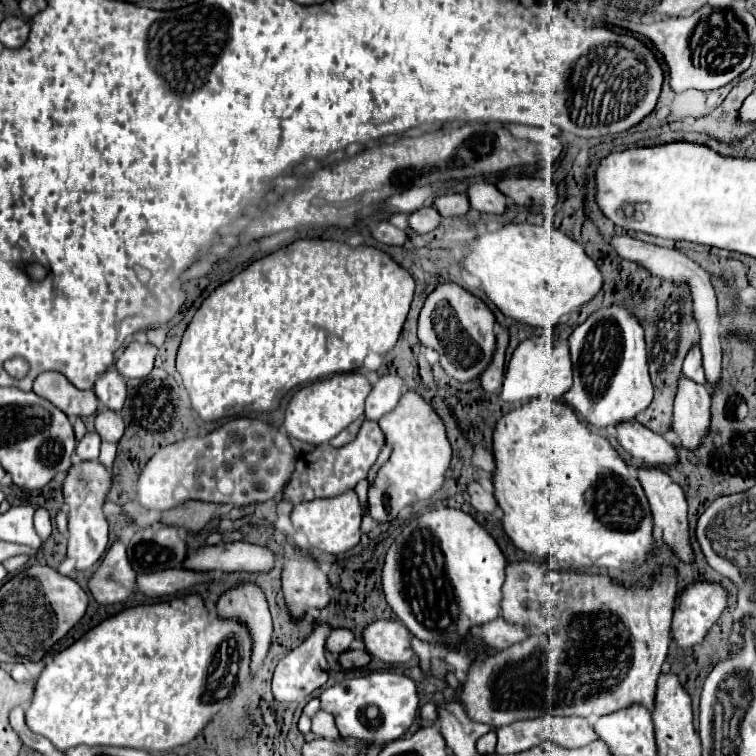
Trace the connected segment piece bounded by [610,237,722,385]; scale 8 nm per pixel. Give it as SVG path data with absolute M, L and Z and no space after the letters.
M612 237L610 239L612 247L622 259L636 261L644 265L650 273L676 281L676 283L688 283L690 285L690 295L694 301L694 311L696 311L696 321L700 327L700 347L702 347L702 357L704 357L704 371L706 371L706 381L716 383L716 377L720 375L720 359L722 359L722 349L720 349L720 335L718 335L718 305L716 305L716 293L710 283L710 275L692 259L688 259L682 251L670 249L670 247L658 247L652 243L644 243L632 237Z

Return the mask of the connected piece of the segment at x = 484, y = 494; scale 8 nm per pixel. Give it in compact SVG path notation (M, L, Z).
M470 481L468 487L466 487L466 493L468 493L470 503L472 503L472 507L476 511L484 511L484 513L494 513L496 511L498 503L496 503L494 495L488 493L488 491L484 491L478 481Z

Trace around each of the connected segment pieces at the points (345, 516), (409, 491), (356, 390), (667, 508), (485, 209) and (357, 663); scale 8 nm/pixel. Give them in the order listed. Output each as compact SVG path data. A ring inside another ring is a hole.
M348 489L336 497L298 503L294 505L294 511L292 511L292 525L294 529L306 535L308 545L332 555L344 553L360 541L360 523L362 523L362 507L354 489Z
M406 391L396 409L386 413L378 425L384 431L386 441L392 445L392 453L370 485L368 503L372 517L378 523L386 523L396 519L404 507L432 497L442 487L444 473L452 459L452 449L440 415L418 391Z
M358 371L332 375L328 379L304 385L288 401L286 415L284 415L284 429L288 431L290 437L296 437L312 445L328 443L342 429L346 429L352 421L364 415L364 401L370 389L372 389L370 381Z
M638 467L636 469L638 479L646 491L650 509L652 509L652 517L654 517L654 525L662 527L664 533L664 541L674 549L674 553L682 559L682 561L692 561L694 553L690 547L690 539L688 539L688 521L686 521L686 497L684 491L678 483L674 483L668 473L664 473L660 467Z
M474 183L468 189L472 209L480 213L496 213L502 215L506 211L506 195L502 195L496 185L490 183Z
M344 651L338 657L338 663L342 665L342 669L352 669L352 667L364 667L370 661L368 653L362 651Z

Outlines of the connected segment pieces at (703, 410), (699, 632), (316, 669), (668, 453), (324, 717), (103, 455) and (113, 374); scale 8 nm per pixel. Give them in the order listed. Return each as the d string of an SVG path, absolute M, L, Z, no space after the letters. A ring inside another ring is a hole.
M680 375L674 401L674 431L686 449L694 449L700 437L708 433L710 421L710 393L706 385Z
M690 581L678 597L674 619L672 619L672 637L680 649L694 647L704 641L710 627L720 619L722 611L728 605L728 591L720 583L712 581Z
M320 623L310 637L304 639L302 645L298 645L294 651L290 651L280 663L276 665L274 677L272 677L272 691L278 701L302 701L306 699L314 689L322 687L328 681L328 663L324 657L324 643L330 633L328 623Z
M626 421L614 427L618 443L632 455L650 465L676 463L674 447L658 433L646 429L638 421Z
M318 711L312 717L312 733L322 735L322 737L330 737L330 739L336 739L338 737L338 729L334 725L334 717L330 713L326 713L326 711Z
M102 441L102 451L100 451L100 461L104 461L104 465L112 467L114 455L116 455L116 443L108 443L108 441Z
M114 367L104 371L96 379L94 391L98 395L100 405L106 409L112 409L112 411L120 411L126 401L126 381Z

